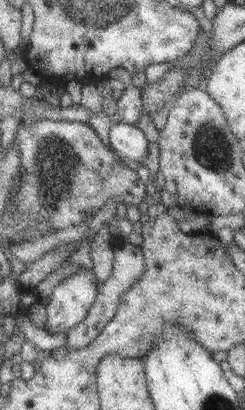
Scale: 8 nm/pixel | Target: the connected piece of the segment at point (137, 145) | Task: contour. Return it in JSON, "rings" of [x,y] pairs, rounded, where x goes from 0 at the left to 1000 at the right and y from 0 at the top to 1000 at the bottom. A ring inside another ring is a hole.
{"rings":[[[498,295],[461,300],[445,334],[461,363],[518,388],[571,398],[600,385],[600,361],[612,346],[555,300],[522,302]]]}

